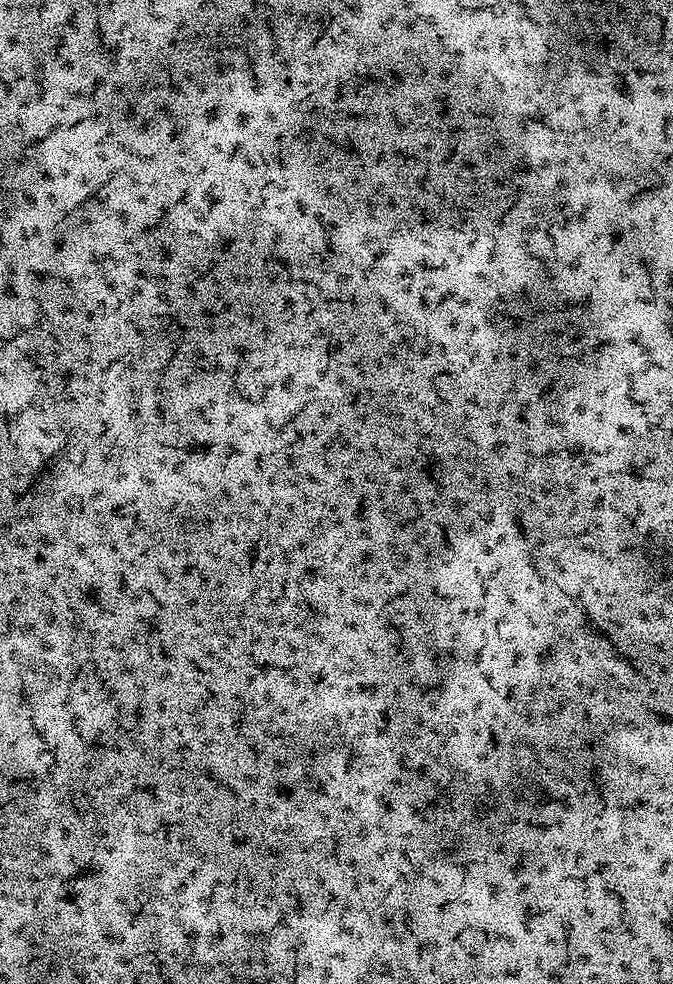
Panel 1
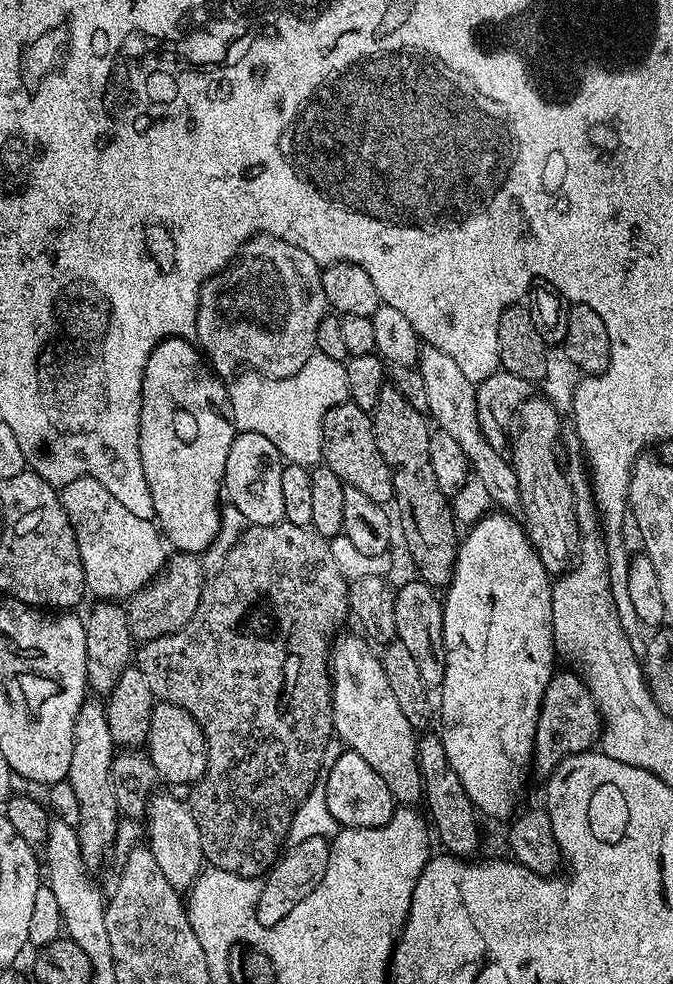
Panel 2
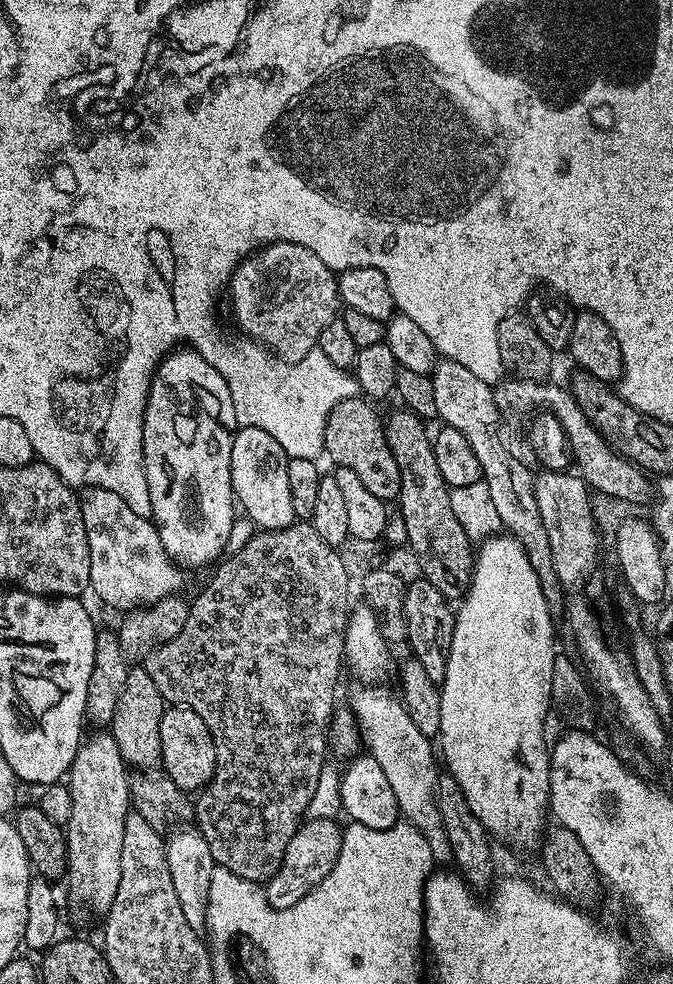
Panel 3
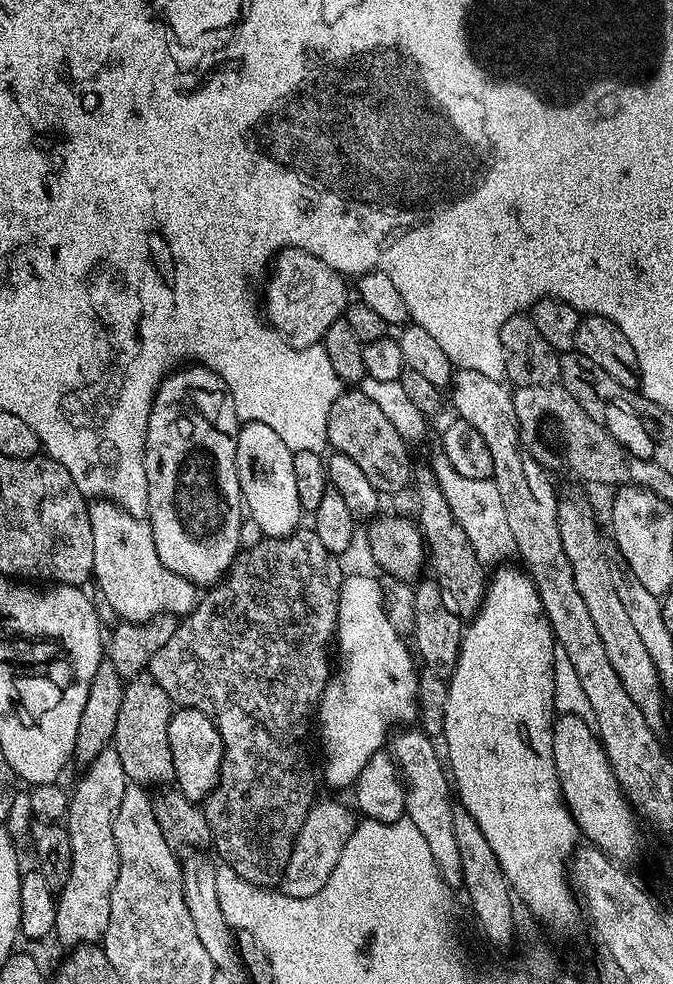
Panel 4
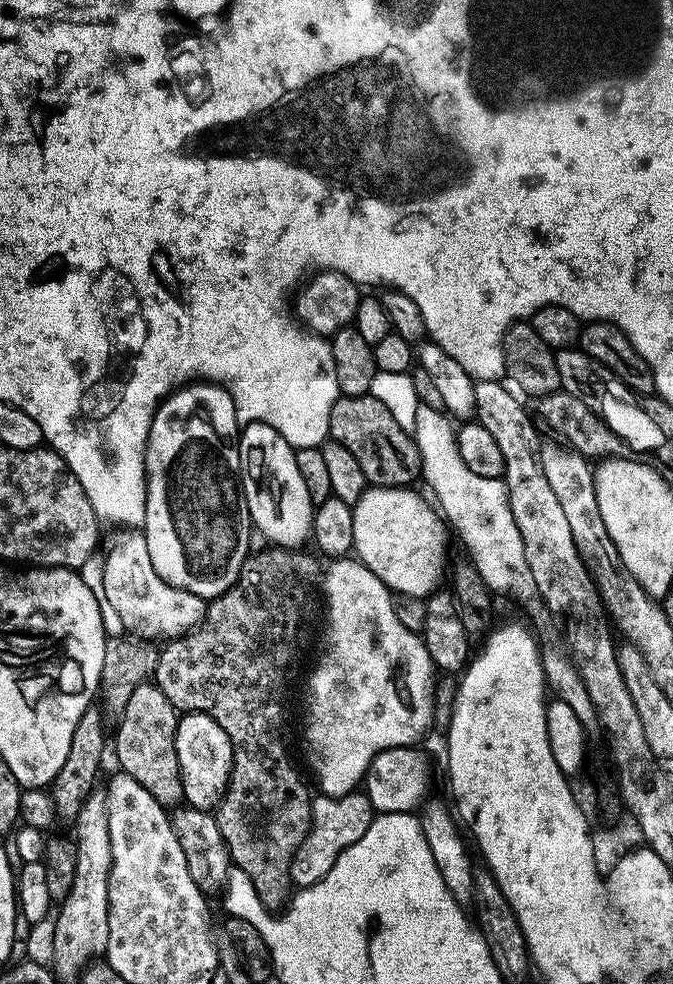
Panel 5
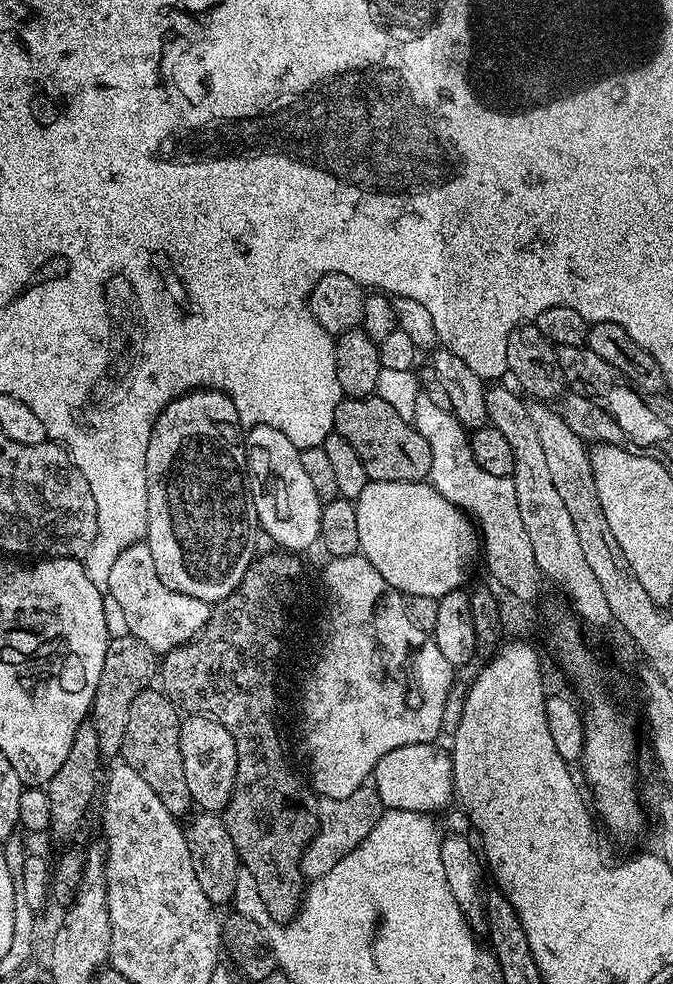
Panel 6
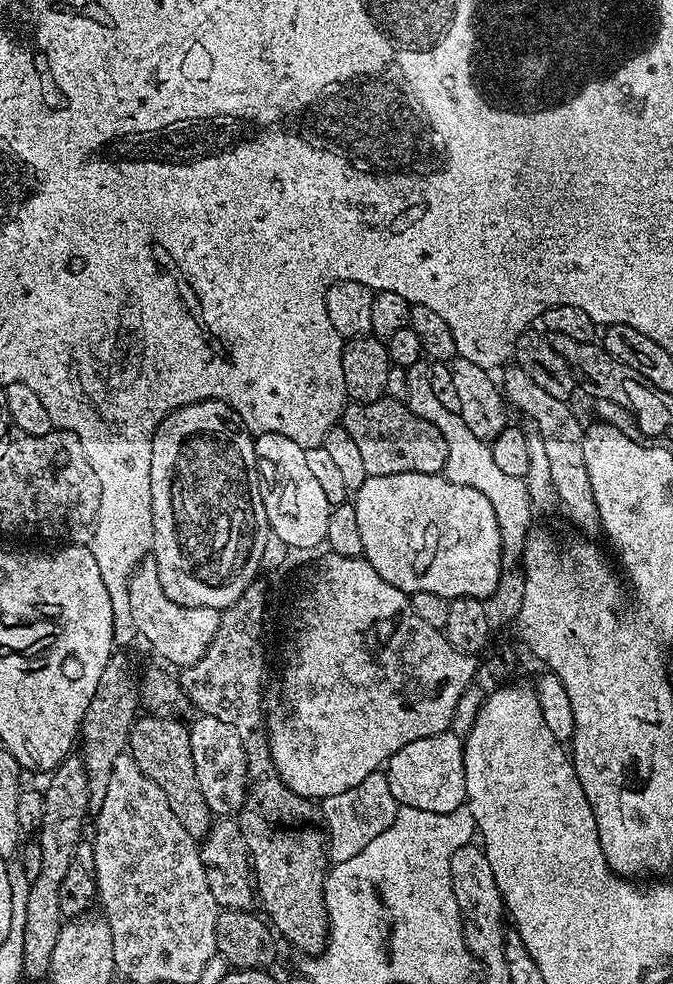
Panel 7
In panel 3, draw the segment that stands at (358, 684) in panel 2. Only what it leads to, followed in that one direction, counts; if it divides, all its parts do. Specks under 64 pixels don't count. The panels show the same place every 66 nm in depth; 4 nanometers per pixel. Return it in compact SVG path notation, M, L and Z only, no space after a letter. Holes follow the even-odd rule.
M360 686L352 696L350 711L356 718L356 727L360 729L360 739L367 755L372 756L378 766L382 766L382 774L386 774L386 782L390 782L390 790L394 790L401 817L415 826L422 838L426 838L432 859L437 865L451 865L450 842L446 838L442 814L438 814L436 801L438 756L433 741L414 726L401 697L396 694L391 696L384 686Z

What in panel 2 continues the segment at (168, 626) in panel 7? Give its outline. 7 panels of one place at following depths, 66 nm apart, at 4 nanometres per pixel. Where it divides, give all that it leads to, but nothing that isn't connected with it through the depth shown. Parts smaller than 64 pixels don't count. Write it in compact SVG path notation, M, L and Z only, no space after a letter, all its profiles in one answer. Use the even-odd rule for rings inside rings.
M77 476L74 482L63 485L60 500L64 503L70 526L76 531L78 554L82 558L84 571L84 587L91 595L93 592L100 600L124 602L163 573L166 540L161 529L152 520L132 514L126 506L122 506L122 502L118 502L118 498L114 498L114 494L110 494L110 490L106 490L106 486L102 486L102 482L89 476Z

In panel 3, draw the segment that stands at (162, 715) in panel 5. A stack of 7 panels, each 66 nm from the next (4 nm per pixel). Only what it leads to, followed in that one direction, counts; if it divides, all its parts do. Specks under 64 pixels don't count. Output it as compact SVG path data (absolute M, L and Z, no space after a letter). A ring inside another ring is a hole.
M143 666L129 667L126 674L126 687L118 698L118 706L114 706L114 718L110 731L114 742L118 742L118 750L122 754L125 765L136 770L156 770L161 767L162 758L162 714L166 702L154 686L154 678Z

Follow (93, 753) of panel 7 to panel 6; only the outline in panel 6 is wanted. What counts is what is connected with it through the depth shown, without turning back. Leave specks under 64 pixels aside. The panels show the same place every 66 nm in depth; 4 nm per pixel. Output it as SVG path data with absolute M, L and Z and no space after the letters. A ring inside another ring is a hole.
M136 636L109 639L106 658L102 662L102 674L98 678L96 693L92 699L90 723L98 730L98 746L101 757L119 757L122 734L126 734L126 721L130 718L130 702L153 683L158 672L158 654Z

